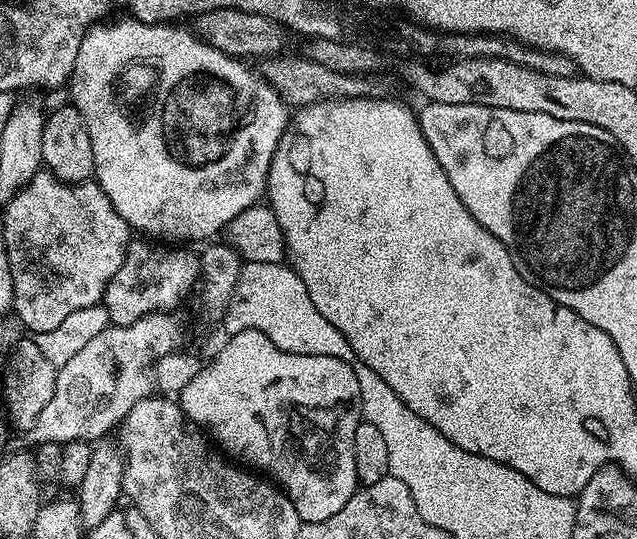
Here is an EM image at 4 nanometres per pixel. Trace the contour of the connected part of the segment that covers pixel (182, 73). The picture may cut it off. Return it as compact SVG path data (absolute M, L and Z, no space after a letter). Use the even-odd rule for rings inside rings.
M132 17L121 18L125 19L114 18L89 28L83 37L83 45L79 45L79 57L75 57L75 69L67 84L67 91L73 94L71 103L81 111L87 133L90 134L95 182L103 189L103 193L107 193L107 201L115 205L115 213L119 213L119 217L123 217L125 224L134 232L142 231L142 236L154 235L157 238L154 240L168 241L173 245L193 245L189 243L196 239L209 239L217 234L220 236L233 218L248 207L257 205L266 194L271 157L289 125L290 108L281 100L281 94L262 75L248 67L248 62L213 48L188 26L144 23Z

